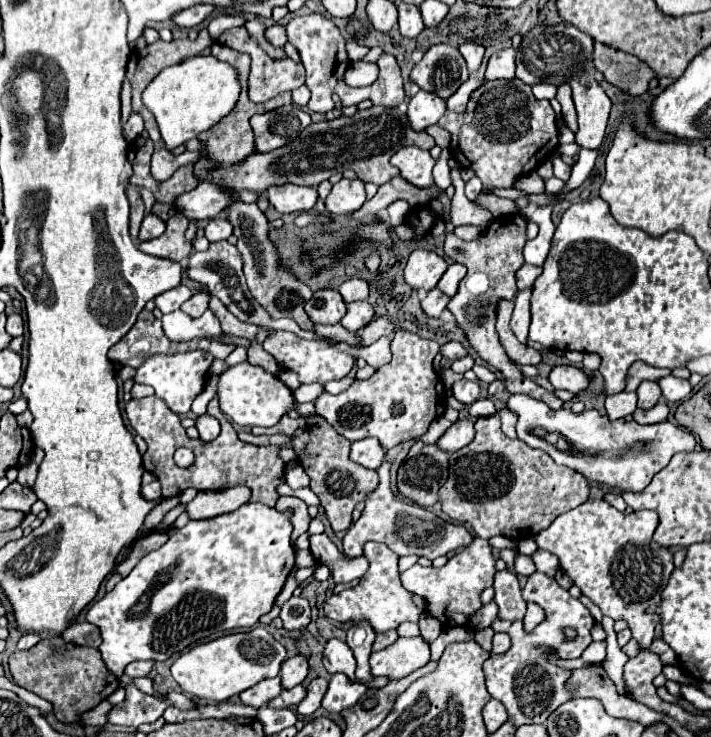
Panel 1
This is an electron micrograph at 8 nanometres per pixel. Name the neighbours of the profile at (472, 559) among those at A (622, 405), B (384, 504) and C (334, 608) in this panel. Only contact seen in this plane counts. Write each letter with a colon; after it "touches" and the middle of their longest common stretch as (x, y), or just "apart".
A: apart
B: touches (467, 545)
C: touches (403, 585)

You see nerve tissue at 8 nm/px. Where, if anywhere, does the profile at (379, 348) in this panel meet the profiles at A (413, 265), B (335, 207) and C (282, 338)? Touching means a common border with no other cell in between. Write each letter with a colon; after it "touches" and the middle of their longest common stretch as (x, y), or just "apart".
A: apart
B: apart
C: touches (342, 351)

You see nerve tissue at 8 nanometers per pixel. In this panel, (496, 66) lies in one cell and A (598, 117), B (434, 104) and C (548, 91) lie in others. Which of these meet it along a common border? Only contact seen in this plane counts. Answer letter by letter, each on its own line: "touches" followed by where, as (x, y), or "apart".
A: touches (514, 64)
B: apart
C: apart

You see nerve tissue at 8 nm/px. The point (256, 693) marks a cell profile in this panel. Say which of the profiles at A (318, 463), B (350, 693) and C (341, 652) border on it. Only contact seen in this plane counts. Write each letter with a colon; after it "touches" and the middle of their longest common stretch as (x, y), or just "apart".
A: apart
B: apart
C: apart

